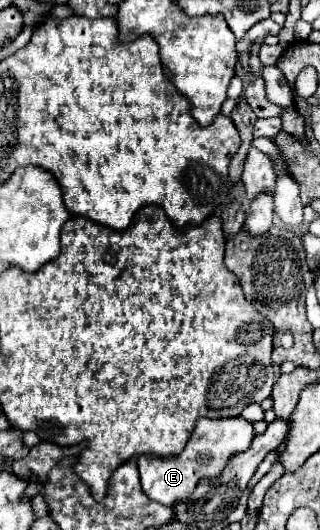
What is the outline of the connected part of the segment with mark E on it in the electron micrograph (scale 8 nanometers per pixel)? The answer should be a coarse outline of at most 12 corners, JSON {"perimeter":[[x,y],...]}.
{"perimeter":[[243,416],[199,418],[179,456],[139,456],[149,500],[173,506],[221,474],[255,432]]}

